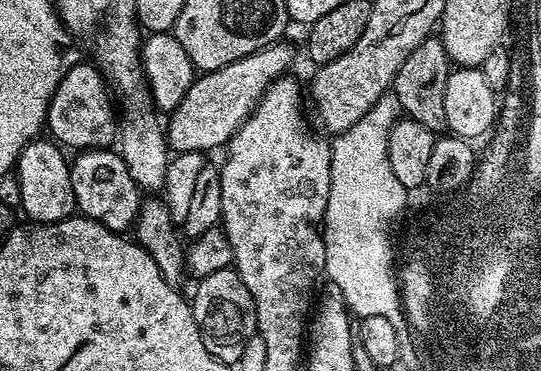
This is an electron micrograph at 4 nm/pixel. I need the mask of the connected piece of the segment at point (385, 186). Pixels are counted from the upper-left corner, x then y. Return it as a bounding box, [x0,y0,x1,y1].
[322,94,409,326]

